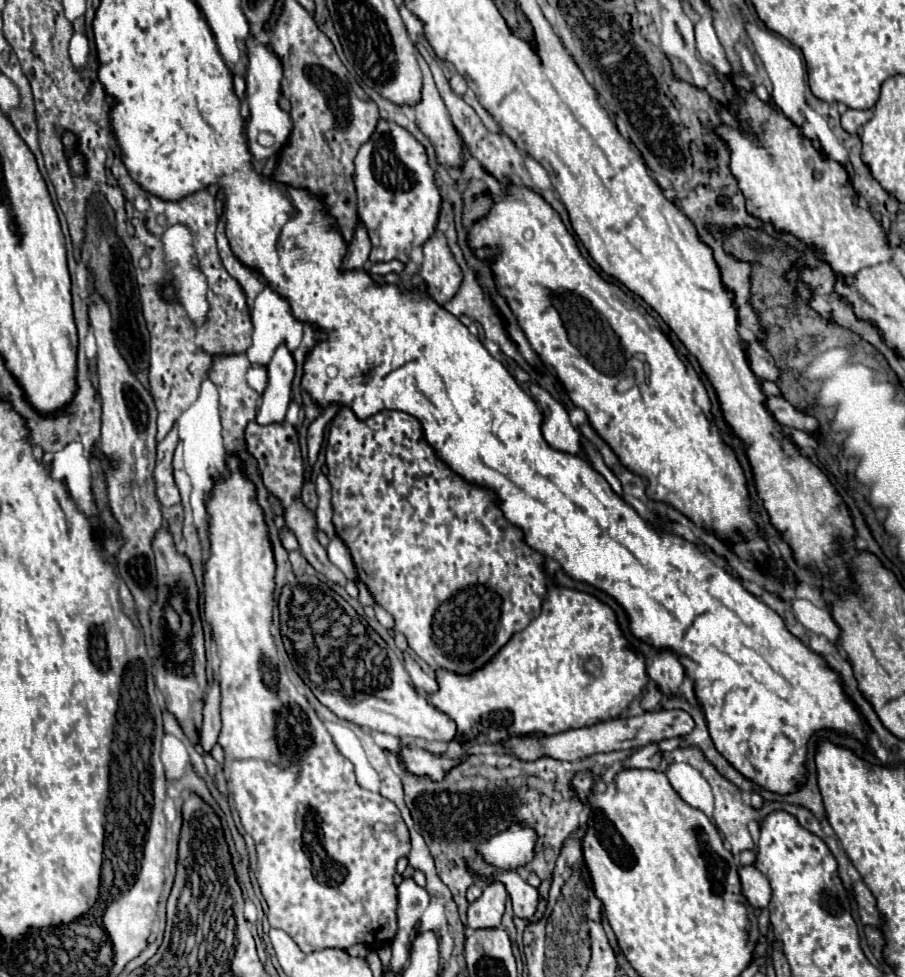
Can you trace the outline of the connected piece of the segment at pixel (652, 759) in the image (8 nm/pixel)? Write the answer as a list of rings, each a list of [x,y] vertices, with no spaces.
[[[652,742],[652,744],[646,744],[640,750],[636,750],[626,760],[624,766],[626,768],[652,768],[652,770],[656,770],[660,766],[660,762],[662,762],[662,752],[660,752],[658,744]]]

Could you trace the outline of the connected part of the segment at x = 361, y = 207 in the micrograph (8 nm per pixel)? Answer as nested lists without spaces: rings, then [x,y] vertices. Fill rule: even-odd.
[[[388,120],[378,122],[372,138],[358,150],[354,184],[358,194],[358,218],[372,242],[372,264],[396,258],[406,262],[412,248],[422,246],[434,234],[440,212],[440,192],[434,182],[434,172],[428,166],[424,146],[404,128]]]

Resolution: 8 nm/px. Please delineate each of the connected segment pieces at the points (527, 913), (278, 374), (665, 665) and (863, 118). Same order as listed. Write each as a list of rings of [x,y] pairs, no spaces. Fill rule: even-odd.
[[[468,868],[470,874],[484,882],[484,884],[494,884],[500,882],[506,886],[506,892],[512,898],[512,906],[514,906],[514,914],[518,918],[530,920],[536,914],[538,908],[538,890],[532,888],[518,872],[500,872],[500,874],[478,874],[476,870]]]
[[[280,344],[276,348],[266,370],[268,370],[268,386],[262,394],[262,404],[256,416],[256,422],[260,426],[284,422],[290,406],[296,362],[292,358],[292,352],[286,348],[286,344]]]
[[[658,650],[648,666],[648,676],[662,688],[664,694],[678,694],[678,688],[684,680],[684,666],[674,652]]]
[[[848,108],[844,114],[842,114],[842,128],[846,132],[852,132],[852,134],[858,134],[860,128],[872,118],[872,110],[852,110]]]

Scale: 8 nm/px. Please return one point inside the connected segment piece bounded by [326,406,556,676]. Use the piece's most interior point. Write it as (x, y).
(436, 552)

